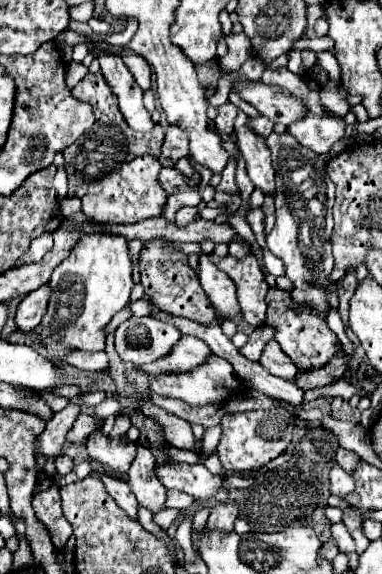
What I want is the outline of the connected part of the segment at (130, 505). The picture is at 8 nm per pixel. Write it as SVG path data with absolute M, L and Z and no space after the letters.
M92 473L94 477L102 479L102 483L106 485L106 491L114 497L114 501L126 511L128 517L132 519L138 519L138 501L134 497L134 493L130 491L130 487L122 481L116 481L112 477L106 477L106 475L100 475L100 473Z

